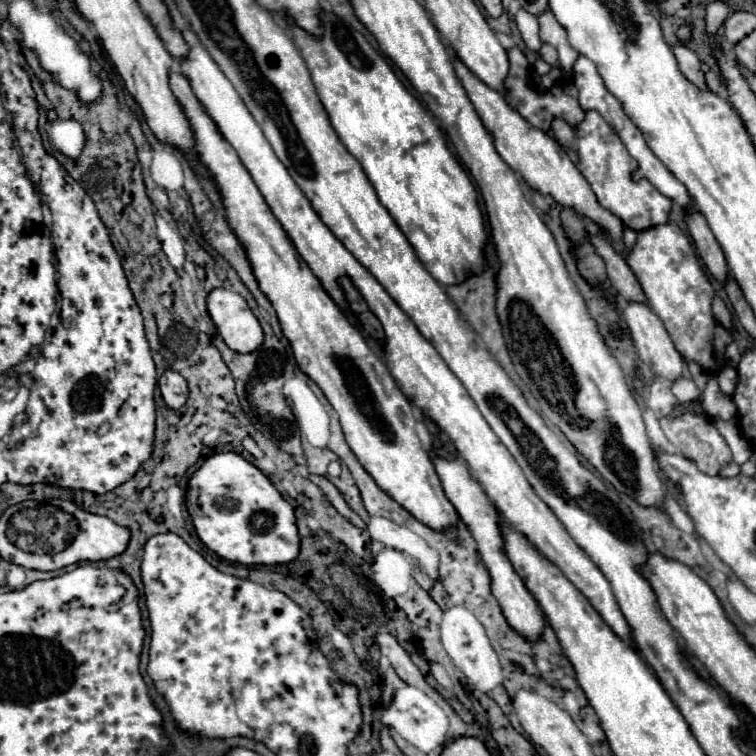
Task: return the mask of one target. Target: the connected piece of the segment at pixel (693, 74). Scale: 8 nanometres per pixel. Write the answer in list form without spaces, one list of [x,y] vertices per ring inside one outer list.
[[[677,44],[677,46],[673,48],[673,54],[675,54],[677,62],[679,62],[679,68],[681,68],[683,76],[685,76],[689,82],[693,82],[699,90],[707,90],[705,76],[703,76],[703,72],[701,72],[701,62],[699,62],[699,58],[695,56],[695,52],[689,50],[689,48],[683,46],[683,44]]]

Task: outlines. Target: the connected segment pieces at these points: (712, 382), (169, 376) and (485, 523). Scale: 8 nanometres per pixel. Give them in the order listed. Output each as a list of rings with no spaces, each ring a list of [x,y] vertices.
[[[709,376],[705,394],[703,394],[703,404],[705,404],[705,412],[713,418],[719,416],[723,420],[731,420],[735,418],[735,404],[731,404],[731,398],[721,394],[719,384],[713,376]]]
[[[167,370],[159,378],[159,388],[161,388],[165,404],[171,410],[179,410],[181,406],[185,406],[185,402],[187,402],[187,382],[183,380],[183,376],[179,376],[179,372]]]
[[[433,456],[433,464],[435,464],[435,470],[439,474],[445,496],[449,498],[449,502],[455,506],[455,510],[459,514],[459,522],[465,526],[465,530],[471,534],[471,538],[477,544],[477,552],[479,552],[479,556],[481,556],[481,560],[483,560],[483,564],[485,564],[485,568],[489,570],[489,576],[491,576],[491,592],[497,598],[509,626],[517,634],[521,634],[525,640],[537,642],[543,634],[545,618],[543,618],[543,612],[539,610],[535,598],[525,588],[523,580],[519,578],[519,574],[515,572],[515,568],[511,566],[511,562],[505,554],[501,528],[499,528],[499,514],[497,514],[495,506],[485,496],[481,484],[471,476],[471,472],[469,472],[469,468],[463,460],[459,460],[459,458],[457,460],[445,460],[445,458]]]

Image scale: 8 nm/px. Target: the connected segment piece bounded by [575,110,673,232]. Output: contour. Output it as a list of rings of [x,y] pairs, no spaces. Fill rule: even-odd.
[[[589,110],[585,114],[585,120],[575,128],[577,132],[577,154],[579,154],[579,172],[587,178],[593,192],[597,194],[603,208],[613,212],[621,222],[635,230],[647,230],[657,224],[665,224],[669,220],[669,210],[673,200],[663,196],[647,178],[641,178],[635,182],[631,176],[637,170],[637,162],[629,156],[619,136],[613,132],[613,128],[599,116],[599,112]]]

